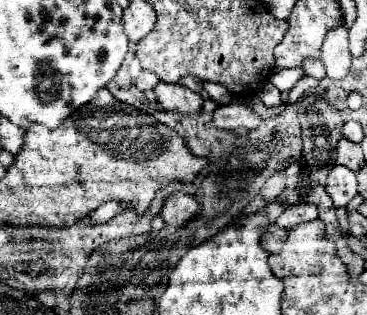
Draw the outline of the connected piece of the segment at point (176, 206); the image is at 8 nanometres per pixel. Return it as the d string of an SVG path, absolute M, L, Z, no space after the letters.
M175 193L165 201L161 217L173 227L185 227L191 219L199 215L199 211L199 203L193 197L185 193Z

